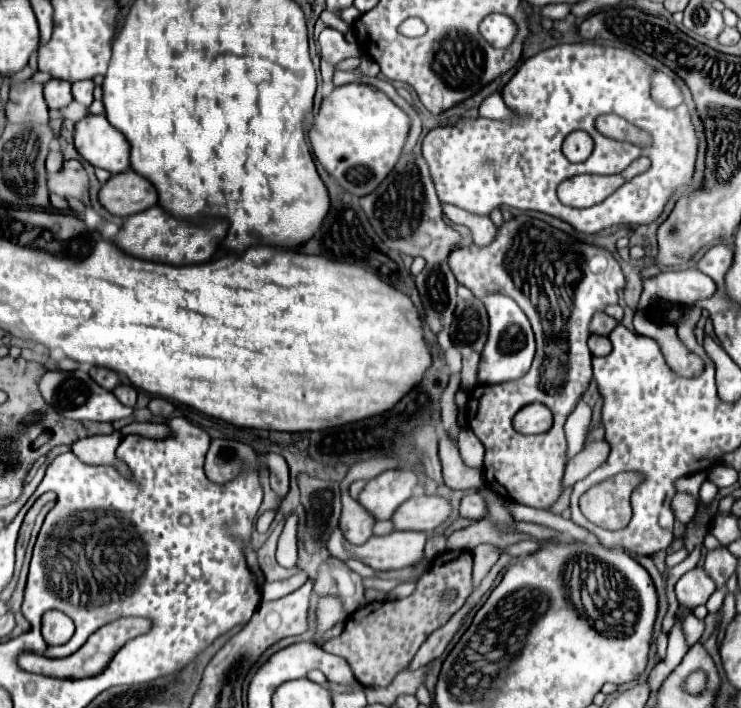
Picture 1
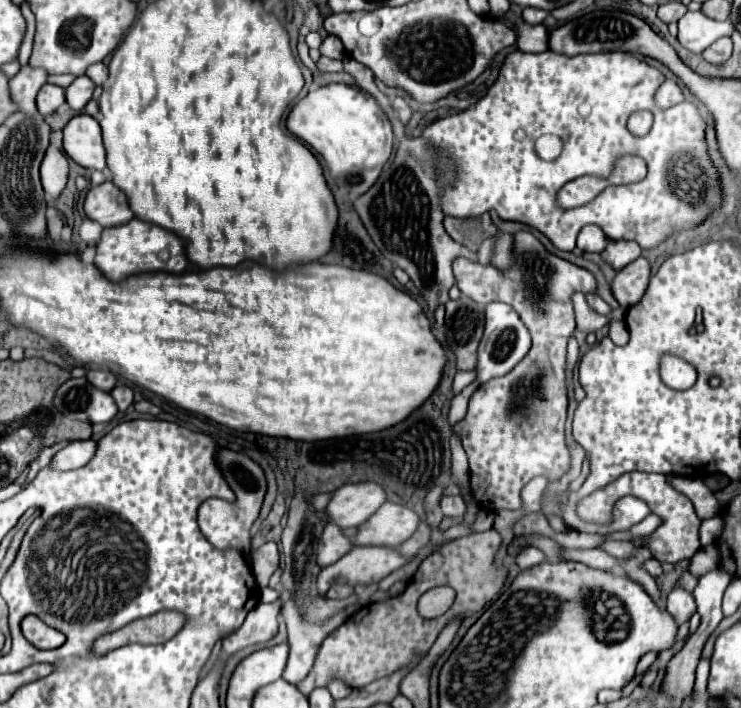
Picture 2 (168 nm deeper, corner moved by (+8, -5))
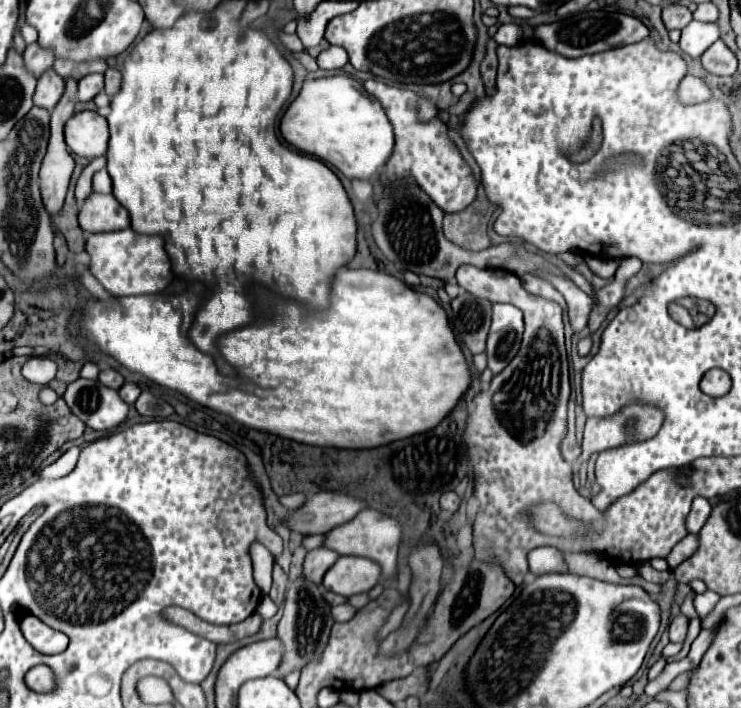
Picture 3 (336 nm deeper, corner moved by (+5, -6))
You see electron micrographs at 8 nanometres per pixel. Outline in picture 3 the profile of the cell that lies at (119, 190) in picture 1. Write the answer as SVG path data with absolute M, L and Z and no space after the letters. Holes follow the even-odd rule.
M91 193L79 211L79 225L87 233L121 231L129 227L129 213L113 195Z

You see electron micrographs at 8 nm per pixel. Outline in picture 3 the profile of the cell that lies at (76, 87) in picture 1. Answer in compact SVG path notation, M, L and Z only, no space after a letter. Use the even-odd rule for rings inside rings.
M91 73L91 75L85 75L83 79L79 79L77 99L79 101L91 101L101 91L103 91L103 75L101 73Z

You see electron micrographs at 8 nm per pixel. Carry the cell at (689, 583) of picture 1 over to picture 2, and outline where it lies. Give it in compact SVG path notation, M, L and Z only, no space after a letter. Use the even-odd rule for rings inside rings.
M674 586L674 590L668 594L668 612L678 624L690 620L690 616L696 612L694 594L684 590L682 586Z

